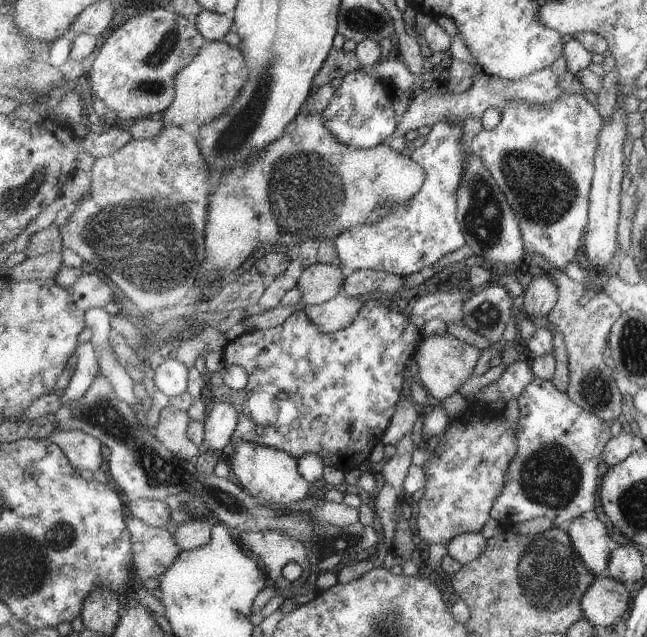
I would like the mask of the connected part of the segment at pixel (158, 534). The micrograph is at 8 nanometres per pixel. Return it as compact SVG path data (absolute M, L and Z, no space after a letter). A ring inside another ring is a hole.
M129 522L134 541L134 574L141 580L162 577L184 551L174 534L146 522Z

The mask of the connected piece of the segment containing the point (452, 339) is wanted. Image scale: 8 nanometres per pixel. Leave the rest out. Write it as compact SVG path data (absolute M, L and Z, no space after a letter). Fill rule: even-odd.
M447 333L444 336L425 337L413 358L418 365L420 382L428 390L434 402L440 402L457 394L459 388L473 376L473 370L480 361L480 356L481 350L477 350L477 348L469 346L467 342L458 340L455 336Z

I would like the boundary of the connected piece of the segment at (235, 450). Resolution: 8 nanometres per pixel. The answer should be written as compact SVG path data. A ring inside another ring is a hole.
M245 441L231 447L226 459L239 484L267 504L290 505L309 497L309 481L288 452Z

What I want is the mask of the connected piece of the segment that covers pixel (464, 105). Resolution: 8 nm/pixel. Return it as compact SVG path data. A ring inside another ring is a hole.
M550 67L542 71L534 72L520 81L510 81L491 76L480 70L472 88L460 95L453 94L453 92L444 86L441 86L437 94L433 94L431 90L427 91L425 89L413 99L409 108L401 119L399 119L395 136L405 136L409 132L409 129L417 130L421 126L432 127L435 123L441 122L442 120L449 121L456 127L461 128L467 118L482 120L482 116L487 111L499 110L501 112L513 101L523 101L531 104L550 103L551 101L557 100L564 93L559 88L557 80L559 80L559 75L557 76Z

